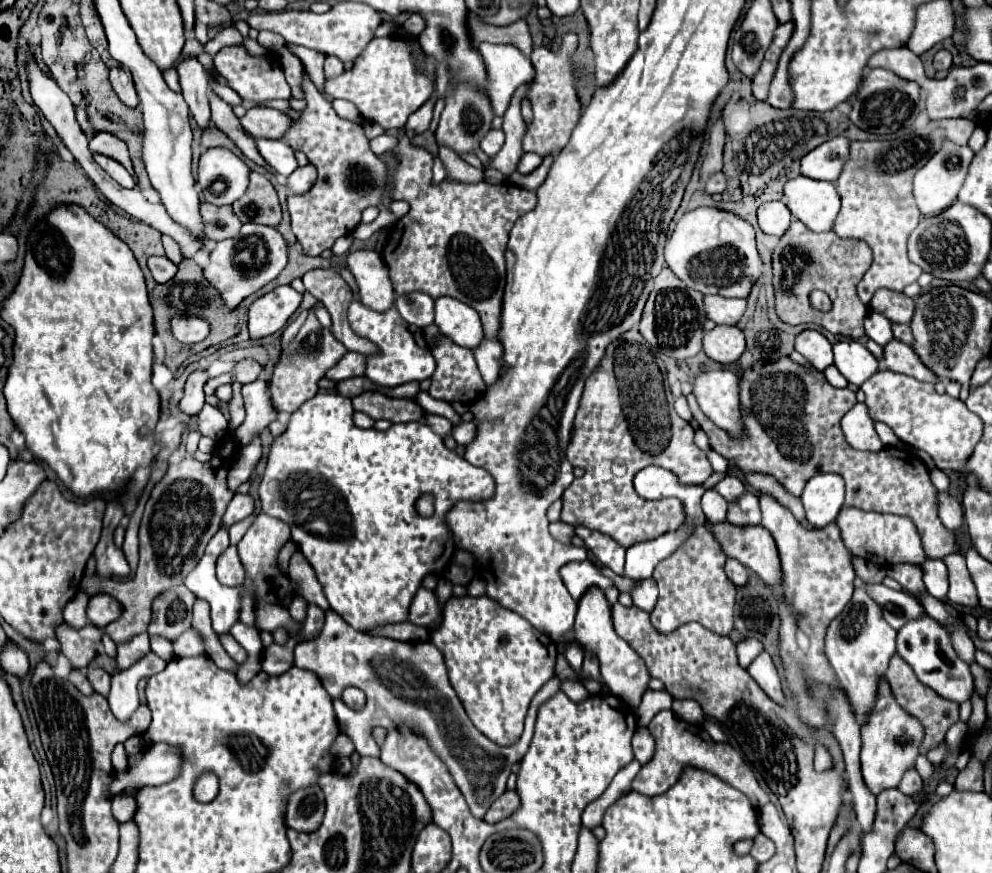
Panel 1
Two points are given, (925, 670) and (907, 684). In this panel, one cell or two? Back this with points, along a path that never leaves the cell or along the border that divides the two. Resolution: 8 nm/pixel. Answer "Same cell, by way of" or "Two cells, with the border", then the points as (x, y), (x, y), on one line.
Two cells, with the border (896, 653), (907, 662), (907, 665), (911, 666), (915, 677), (924, 686), (930, 687), (944, 700), (955, 702), (955, 705), (959, 705)

